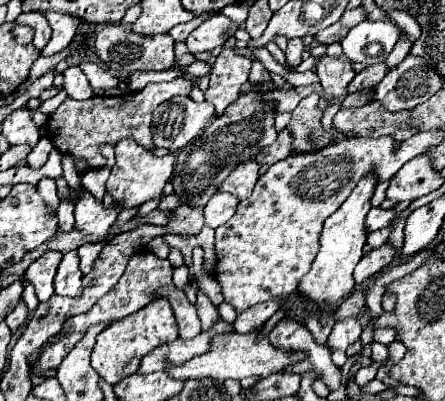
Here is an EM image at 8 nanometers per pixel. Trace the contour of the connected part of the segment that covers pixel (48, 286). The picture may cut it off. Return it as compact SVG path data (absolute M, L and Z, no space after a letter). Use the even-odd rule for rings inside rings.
M51 250L51 252L45 252L41 258L37 258L35 262L31 262L29 268L25 270L23 276L35 286L35 294L39 302L47 302L55 294L53 278L55 278L61 258L63 258L61 252Z

